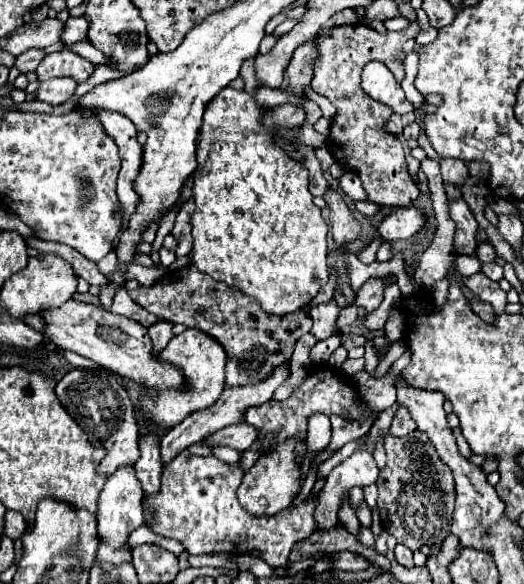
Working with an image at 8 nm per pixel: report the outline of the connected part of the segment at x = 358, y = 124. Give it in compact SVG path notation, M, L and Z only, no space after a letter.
M412 21L406 29L390 31L388 35L380 35L378 31L366 25L332 27L318 35L320 57L314 63L314 77L310 85L318 95L330 99L330 103L338 109L332 121L330 135L326 137L328 139L326 147L346 169L354 171L362 179L362 185L368 193L368 201L378 205L390 205L390 207L412 205L420 195L420 191L416 183L410 179L404 159L404 149L398 137L382 129L390 119L392 111L362 91L360 73L368 61L382 61L394 73L396 81L402 81L404 67L396 59L396 55L402 51L404 41L414 39L418 31L420 31L418 21Z

